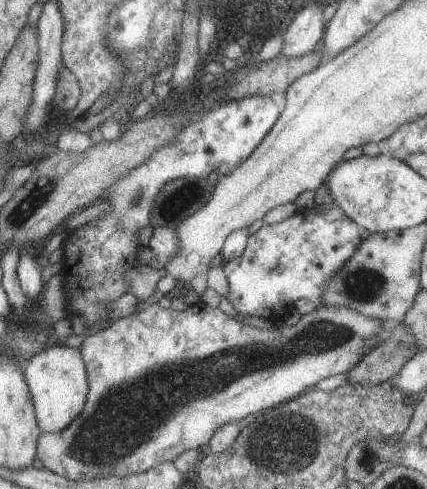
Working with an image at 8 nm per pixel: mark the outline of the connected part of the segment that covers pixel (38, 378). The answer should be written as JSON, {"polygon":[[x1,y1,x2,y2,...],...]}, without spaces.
{"polygon":[[63,343,50,345,38,353,25,366,25,379,29,383,35,402,36,414,43,433,65,431,81,415,88,393,87,371,80,347,67,347]]}

